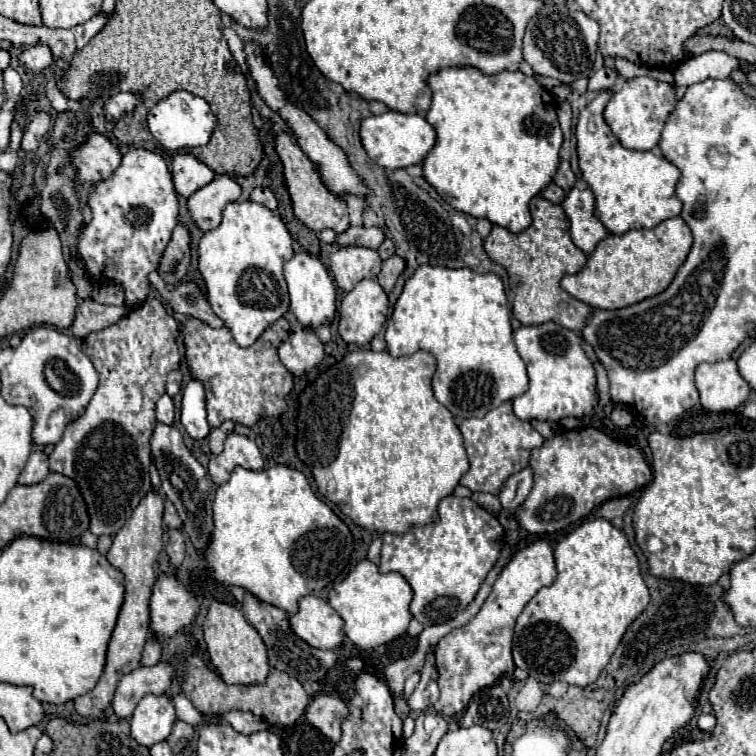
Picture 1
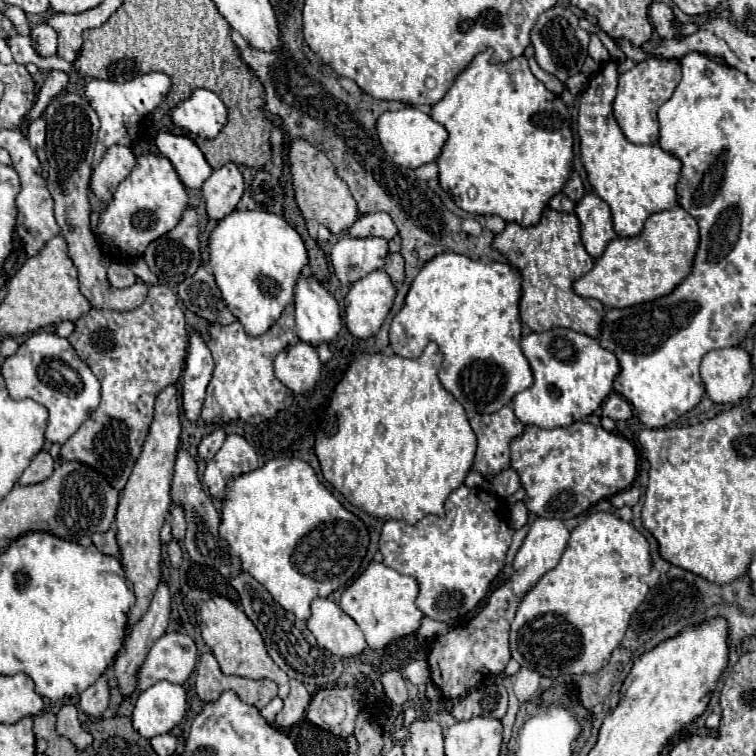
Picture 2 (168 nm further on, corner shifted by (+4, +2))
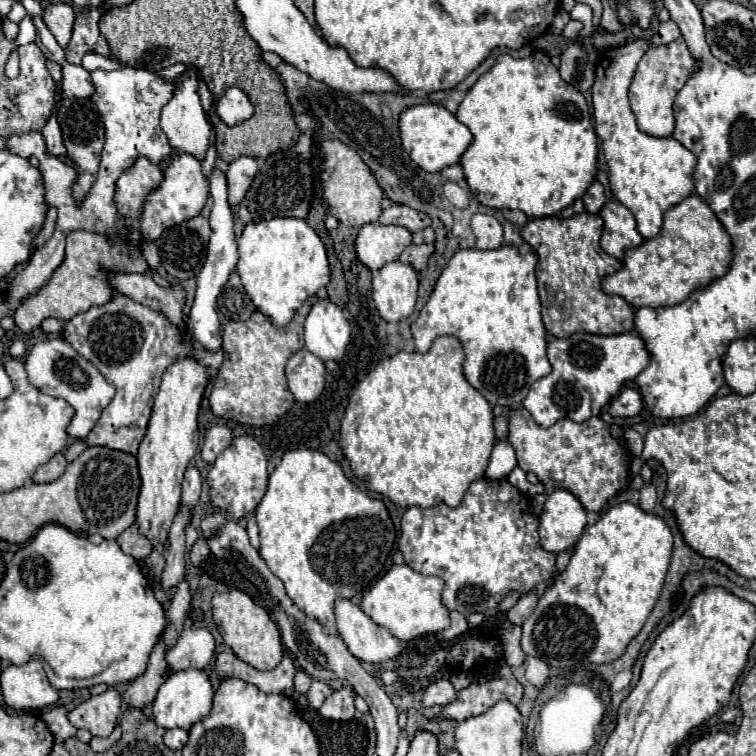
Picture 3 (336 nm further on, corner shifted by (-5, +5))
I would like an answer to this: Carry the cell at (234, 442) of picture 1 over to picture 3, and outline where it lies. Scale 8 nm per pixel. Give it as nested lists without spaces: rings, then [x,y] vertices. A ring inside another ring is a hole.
[[[238,436],[232,440],[230,448],[218,456],[212,470],[206,476],[206,484],[210,486],[210,498],[214,512],[204,518],[202,530],[208,538],[214,534],[226,520],[240,520],[242,516],[248,516],[258,506],[258,500],[262,500],[266,492],[266,480],[268,480],[268,460],[260,448],[260,444],[252,436]]]

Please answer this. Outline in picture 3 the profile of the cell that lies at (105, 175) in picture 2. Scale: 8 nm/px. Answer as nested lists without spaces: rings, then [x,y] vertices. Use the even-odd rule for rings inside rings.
[[[144,156],[136,158],[134,164],[128,166],[122,172],[122,176],[116,180],[114,202],[116,202],[118,214],[124,220],[136,222],[142,210],[142,196],[146,196],[150,188],[156,188],[160,180],[162,180],[162,172],[156,164],[152,164]]]

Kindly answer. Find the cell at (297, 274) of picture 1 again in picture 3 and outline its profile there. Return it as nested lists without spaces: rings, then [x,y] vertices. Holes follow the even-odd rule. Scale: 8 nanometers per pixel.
[[[328,296],[318,298],[304,324],[306,348],[320,360],[342,360],[350,342],[350,324]]]

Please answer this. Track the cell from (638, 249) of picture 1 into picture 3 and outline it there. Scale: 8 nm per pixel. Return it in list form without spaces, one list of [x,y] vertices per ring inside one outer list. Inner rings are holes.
[[[690,194],[686,200],[664,212],[664,224],[658,236],[644,240],[640,246],[628,248],[624,252],[622,268],[602,280],[602,290],[606,294],[622,296],[632,308],[674,306],[686,300],[686,296],[690,296],[694,288],[702,288],[710,280],[724,276],[728,264],[730,264],[730,238],[726,236],[726,232],[722,232],[722,224],[718,224],[714,212],[710,212],[710,208],[696,194]]]

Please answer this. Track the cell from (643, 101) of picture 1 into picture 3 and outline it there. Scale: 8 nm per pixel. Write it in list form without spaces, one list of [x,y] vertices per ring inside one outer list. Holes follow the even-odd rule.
[[[682,38],[670,42],[662,48],[648,48],[642,56],[636,74],[630,84],[630,108],[636,116],[638,130],[650,136],[670,136],[674,130],[674,112],[672,102],[676,98],[676,92],[684,86],[684,82],[690,78],[690,72],[694,70],[694,58],[690,56],[686,42]]]

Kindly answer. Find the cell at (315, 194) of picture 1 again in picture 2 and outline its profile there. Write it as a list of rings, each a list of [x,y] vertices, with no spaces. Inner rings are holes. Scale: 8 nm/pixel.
[[[295,139],[289,149],[289,163],[291,163],[291,173],[293,173],[295,199],[303,217],[307,221],[313,219],[325,225],[331,233],[347,231],[359,217],[357,203],[353,195],[349,193],[347,183],[337,175],[337,169],[333,167],[333,163],[329,163],[327,155],[323,151],[317,151],[305,139]]]

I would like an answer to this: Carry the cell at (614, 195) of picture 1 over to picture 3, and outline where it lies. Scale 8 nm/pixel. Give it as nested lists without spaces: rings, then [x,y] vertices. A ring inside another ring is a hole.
[[[636,40],[618,48],[604,50],[600,54],[596,80],[592,86],[592,108],[594,130],[600,138],[600,148],[608,164],[610,188],[616,200],[634,214],[638,232],[644,238],[654,238],[662,228],[664,212],[692,194],[692,172],[696,166],[696,156],[672,136],[654,138],[640,132],[636,126],[628,104],[628,86],[646,48],[648,40]]]

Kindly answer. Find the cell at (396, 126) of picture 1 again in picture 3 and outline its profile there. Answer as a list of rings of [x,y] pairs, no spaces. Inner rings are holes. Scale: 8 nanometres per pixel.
[[[418,104],[406,108],[400,114],[398,130],[400,130],[400,140],[404,150],[426,172],[440,172],[450,164],[458,164],[460,156],[472,142],[470,130],[464,124],[460,124],[454,118],[454,114],[442,108],[440,104]]]

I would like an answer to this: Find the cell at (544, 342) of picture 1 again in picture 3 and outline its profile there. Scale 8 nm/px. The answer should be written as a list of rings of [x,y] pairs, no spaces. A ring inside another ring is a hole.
[[[576,332],[568,338],[550,338],[546,352],[552,372],[534,382],[524,400],[524,408],[542,428],[550,428],[562,418],[586,422],[588,418],[598,416],[620,388],[630,384],[648,364],[646,348],[636,332],[616,336]]]

